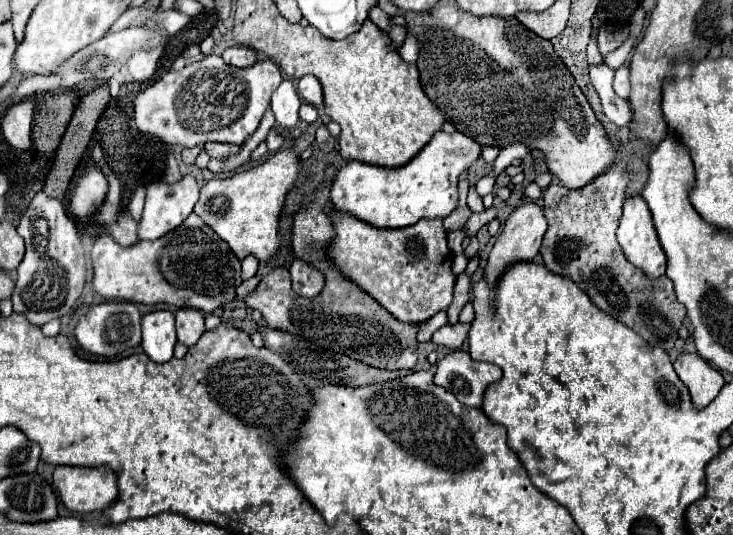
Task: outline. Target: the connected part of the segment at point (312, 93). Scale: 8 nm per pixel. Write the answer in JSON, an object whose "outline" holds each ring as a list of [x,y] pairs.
{"outline":[[[301,76],[297,82],[297,92],[305,102],[313,104],[319,110],[323,108],[323,88],[315,76]]]}

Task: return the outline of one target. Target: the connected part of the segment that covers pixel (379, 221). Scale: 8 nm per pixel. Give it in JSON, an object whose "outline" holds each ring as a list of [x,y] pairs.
{"outline":[[[437,132],[431,142],[405,166],[381,168],[363,162],[349,162],[333,180],[329,200],[335,210],[353,214],[361,222],[375,228],[405,228],[421,218],[445,218],[459,202],[457,178],[465,168],[471,168],[481,154],[481,146],[459,132]]]}

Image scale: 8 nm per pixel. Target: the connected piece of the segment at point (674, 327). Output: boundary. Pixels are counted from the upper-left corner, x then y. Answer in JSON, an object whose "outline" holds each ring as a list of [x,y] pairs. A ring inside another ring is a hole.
{"outline":[[[623,164],[613,166],[607,174],[595,178],[591,184],[587,184],[581,190],[567,190],[565,186],[551,184],[543,194],[543,212],[549,222],[549,228],[543,236],[541,256],[543,264],[559,276],[565,276],[573,280],[587,296],[611,318],[623,322],[631,330],[635,330],[643,340],[647,340],[653,346],[659,346],[663,350],[671,350],[673,342],[677,340],[677,332],[681,328],[681,322],[685,318],[685,306],[677,302],[673,282],[667,276],[661,276],[657,280],[649,280],[643,276],[639,268],[635,268],[621,252],[615,232],[621,220],[621,208],[623,208],[623,196],[625,196],[625,184],[627,184],[627,172],[623,172]]]}

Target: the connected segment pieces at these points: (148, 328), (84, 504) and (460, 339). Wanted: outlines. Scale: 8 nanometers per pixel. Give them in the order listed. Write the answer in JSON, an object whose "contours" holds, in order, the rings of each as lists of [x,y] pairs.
{"contours":[[[[155,310],[143,316],[143,350],[145,354],[163,364],[173,358],[173,348],[177,344],[175,338],[175,314],[171,310]]],[[[57,466],[53,484],[65,508],[77,514],[101,512],[119,498],[117,476],[107,466]]],[[[461,322],[455,326],[447,324],[431,336],[431,342],[445,346],[445,348],[451,348],[451,350],[459,350],[463,346],[467,334],[469,334],[469,324],[461,324]]]]}

